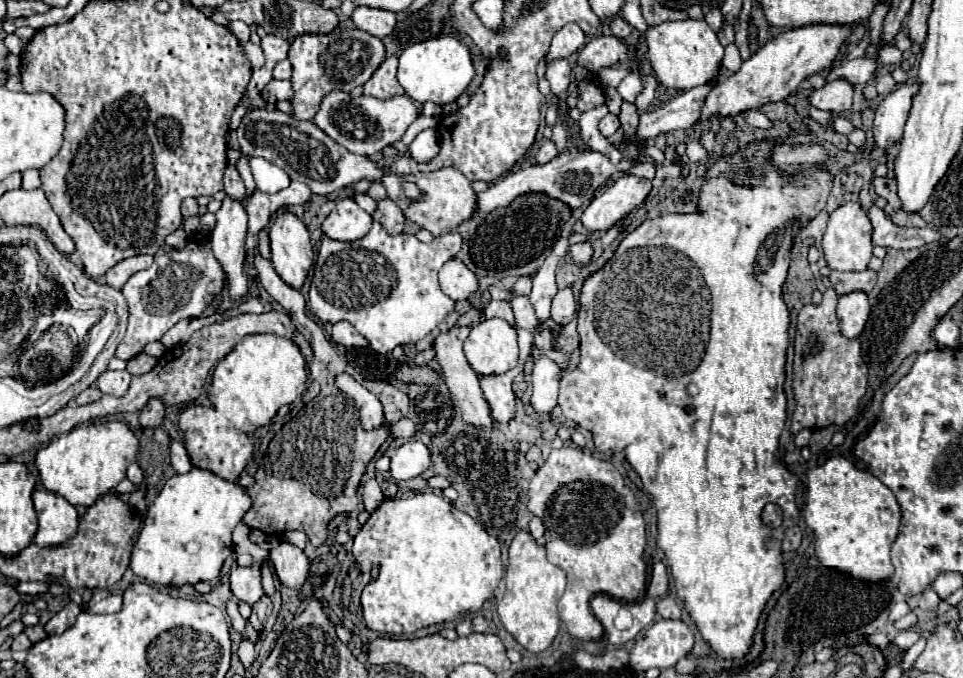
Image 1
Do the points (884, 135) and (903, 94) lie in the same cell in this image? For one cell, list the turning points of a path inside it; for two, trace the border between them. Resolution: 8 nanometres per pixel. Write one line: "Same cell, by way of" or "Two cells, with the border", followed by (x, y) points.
Same cell, by way of (896, 114)

